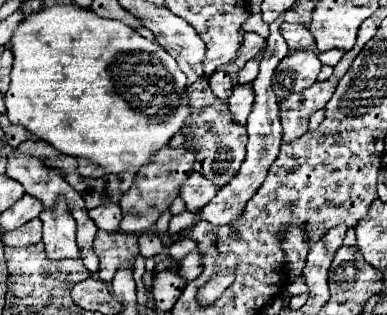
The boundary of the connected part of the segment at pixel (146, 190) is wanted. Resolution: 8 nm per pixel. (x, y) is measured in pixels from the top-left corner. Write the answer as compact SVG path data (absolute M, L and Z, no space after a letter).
M184 145L176 149L170 149L170 147L158 149L158 153L154 153L154 157L150 159L150 165L146 165L146 169L142 169L142 173L136 175L132 187L122 195L122 201L118 201L122 209L120 231L140 233L150 229L160 217L160 213L166 211L170 203L178 197L180 185L192 173L192 163L194 163L194 151L188 151Z

